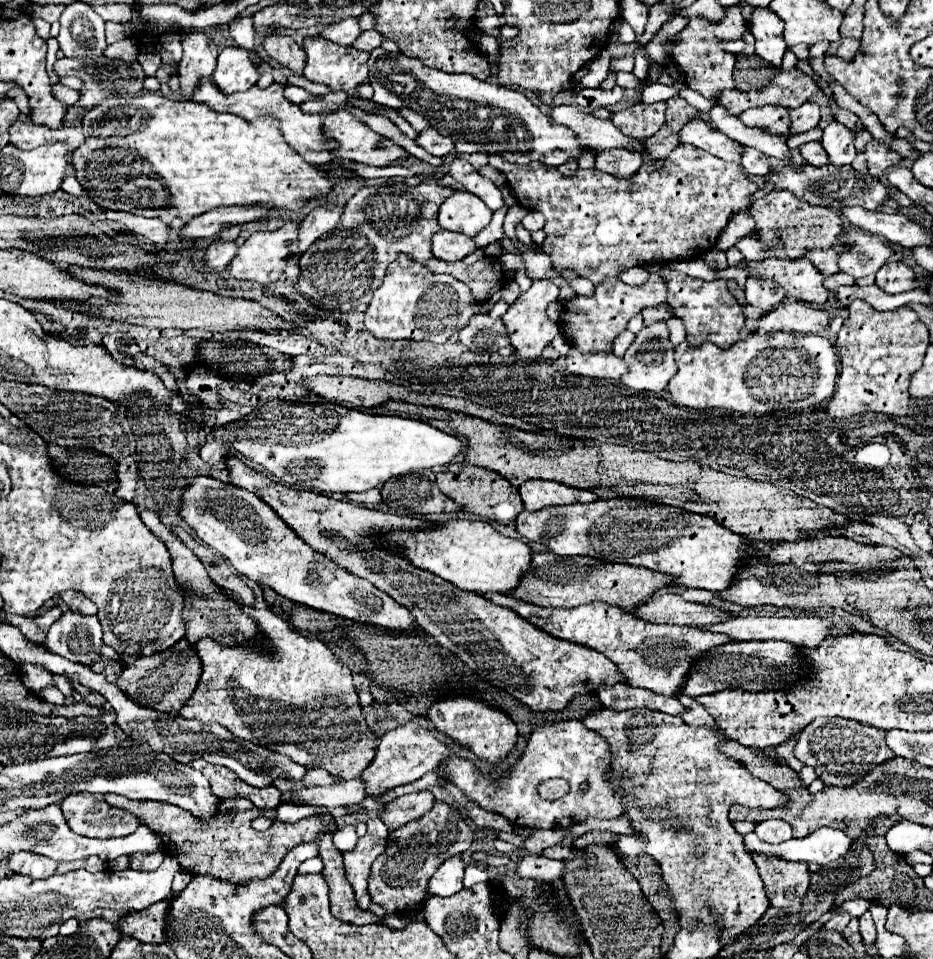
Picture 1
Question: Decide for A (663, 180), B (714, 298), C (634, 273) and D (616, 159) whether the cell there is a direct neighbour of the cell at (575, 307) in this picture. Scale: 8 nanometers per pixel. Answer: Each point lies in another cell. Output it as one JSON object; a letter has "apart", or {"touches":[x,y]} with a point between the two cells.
{"A":{"touches":[607,277]},"B":{"touches":[667,283]},"C":{"touches":[635,285]},"D":"apart"}

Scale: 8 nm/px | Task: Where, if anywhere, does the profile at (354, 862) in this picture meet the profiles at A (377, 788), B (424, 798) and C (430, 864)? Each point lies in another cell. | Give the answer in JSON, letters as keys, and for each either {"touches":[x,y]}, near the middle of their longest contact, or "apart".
{"A":"apart","B":{"touches":[384,823]},"C":{"touches":[369,876]}}

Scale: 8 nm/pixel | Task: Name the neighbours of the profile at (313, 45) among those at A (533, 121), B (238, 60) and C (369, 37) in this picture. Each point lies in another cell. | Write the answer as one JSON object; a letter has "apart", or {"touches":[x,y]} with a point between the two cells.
{"A":{"touches":[368,67]},"B":"apart","C":{"touches":[359,50]}}

